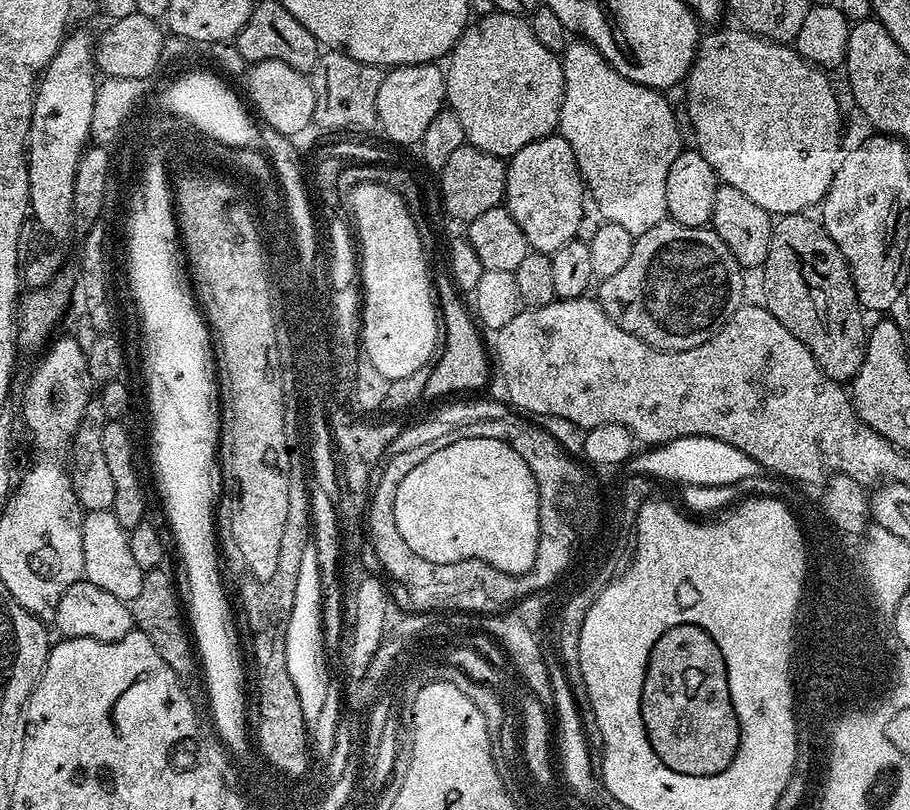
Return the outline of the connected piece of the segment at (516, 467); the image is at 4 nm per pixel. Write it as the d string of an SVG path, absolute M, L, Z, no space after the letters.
M466 438L418 462L394 494L394 522L402 542L426 562L480 560L508 576L521 576L534 564L538 548L538 490L534 475L505 440Z

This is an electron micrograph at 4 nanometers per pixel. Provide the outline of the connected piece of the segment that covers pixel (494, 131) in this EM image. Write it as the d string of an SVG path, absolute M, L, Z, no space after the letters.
M494 10L488 16L473 19L448 53L443 69L447 107L458 114L465 141L471 147L491 156L510 158L522 146L530 146L530 142L538 142L559 129L564 93L560 56L534 38L534 30L525 17Z

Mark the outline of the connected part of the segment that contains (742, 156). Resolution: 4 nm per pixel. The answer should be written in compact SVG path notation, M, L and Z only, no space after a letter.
M739 26L732 28L720 28L712 32L708 37L701 39L696 45L696 59L692 61L686 77L688 84L688 120L692 123L692 132L696 135L695 151L710 162L710 166L716 172L717 181L734 186L741 194L746 194L754 206L762 206L773 217L794 216L807 213L815 209L823 201L824 196L830 190L830 182L836 173L836 165L840 163L842 147L840 148L840 104L836 101L836 92L832 84L827 80L825 73L815 64L809 64L789 45L778 44L771 40L763 40L761 36L755 36L752 32L746 32Z

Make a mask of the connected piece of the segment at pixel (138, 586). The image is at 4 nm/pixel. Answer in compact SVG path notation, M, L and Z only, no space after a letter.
M94 510L84 512L82 522L82 562L84 563L83 579L89 580L94 586L102 586L114 594L114 598L130 602L138 598L142 591L144 572L138 568L133 551L130 550L129 529L114 518L111 510Z

